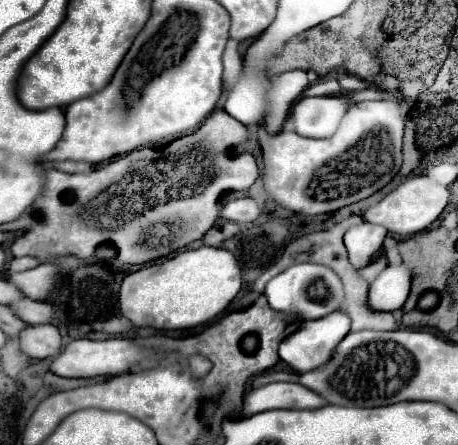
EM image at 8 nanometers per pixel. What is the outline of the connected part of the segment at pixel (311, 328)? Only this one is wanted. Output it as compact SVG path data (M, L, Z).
M333 312L331 316L303 322L303 326L281 342L279 356L295 372L309 372L323 366L339 340L347 336L351 320L343 312Z

